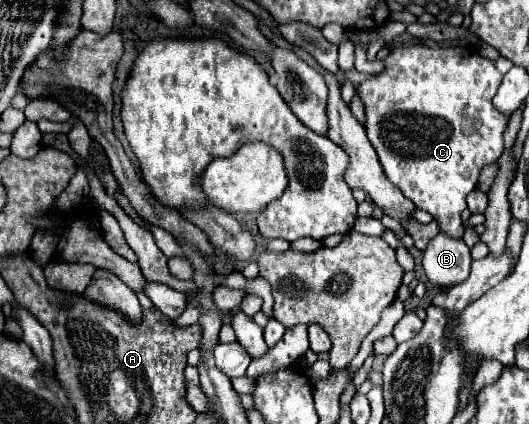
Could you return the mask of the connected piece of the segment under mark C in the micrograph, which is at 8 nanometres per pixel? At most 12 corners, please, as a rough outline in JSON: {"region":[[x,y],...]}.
{"region":[[401,47],[357,87],[385,177],[461,237],[503,75]]}

